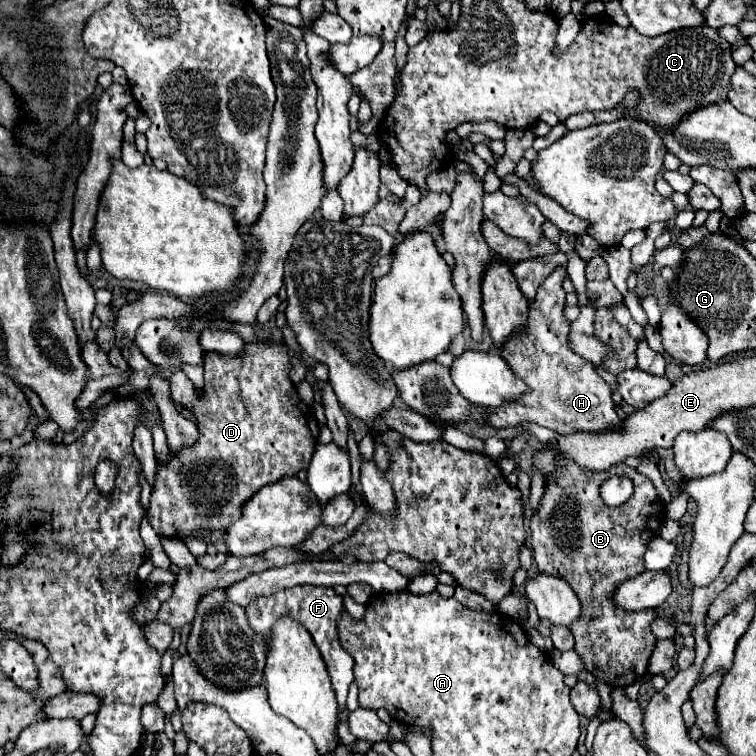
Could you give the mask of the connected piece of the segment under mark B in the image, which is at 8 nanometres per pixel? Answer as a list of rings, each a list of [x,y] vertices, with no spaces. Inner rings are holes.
[[[560,460],[560,474],[546,484],[538,514],[534,514],[532,552],[534,560],[550,562],[554,572],[564,578],[576,592],[582,612],[568,628],[576,640],[576,654],[584,666],[612,688],[624,688],[640,680],[648,672],[648,658],[654,650],[656,636],[650,632],[650,622],[656,610],[624,612],[614,608],[610,596],[626,578],[644,572],[644,544],[658,536],[664,520],[664,506],[656,496],[652,482],[626,464],[614,464],[606,472],[584,472],[572,460]],[[612,476],[626,476],[634,482],[634,494],[622,506],[606,506],[600,498],[600,486]]]

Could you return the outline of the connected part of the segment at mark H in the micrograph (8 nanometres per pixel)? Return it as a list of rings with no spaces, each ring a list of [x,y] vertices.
[[[556,268],[544,280],[544,284],[538,288],[538,296],[530,302],[530,320],[498,348],[498,354],[528,386],[528,392],[512,400],[510,404],[488,408],[488,414],[484,416],[484,422],[488,426],[506,428],[526,420],[550,428],[556,434],[570,434],[574,430],[590,432],[620,424],[620,418],[614,412],[610,384],[600,378],[596,364],[572,350],[568,336],[570,320],[564,316],[566,290],[562,288],[562,282],[566,278],[568,270]]]

